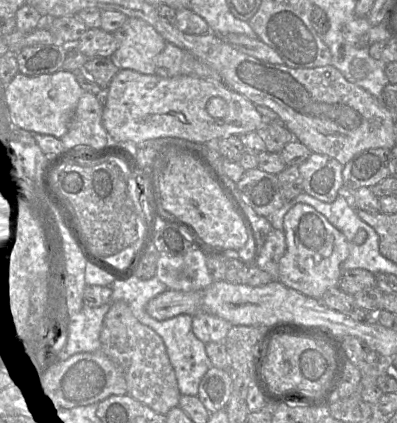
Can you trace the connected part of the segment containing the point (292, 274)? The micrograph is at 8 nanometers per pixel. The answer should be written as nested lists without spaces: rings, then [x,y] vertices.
[[[308,204],[295,205],[285,215],[283,225],[286,252],[279,262],[279,281],[306,296],[321,300],[329,289],[338,287],[342,264],[349,256],[346,237]]]

